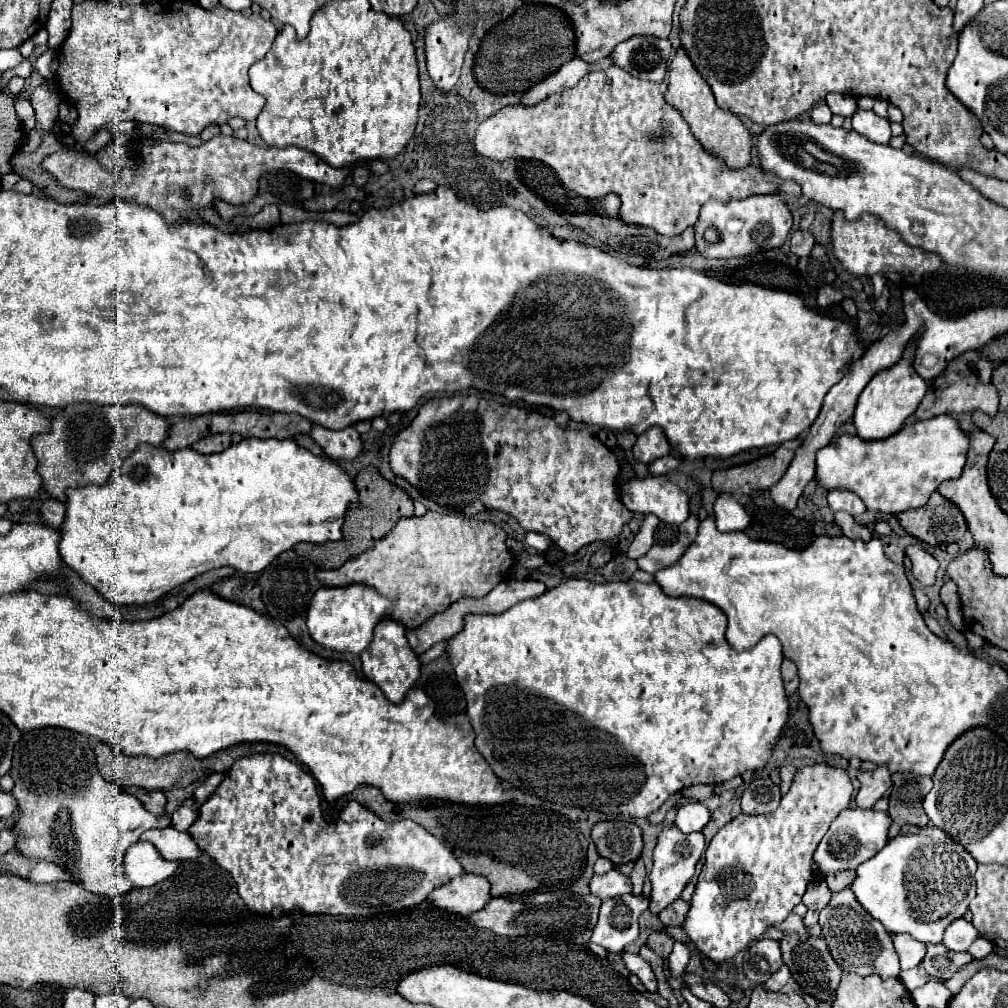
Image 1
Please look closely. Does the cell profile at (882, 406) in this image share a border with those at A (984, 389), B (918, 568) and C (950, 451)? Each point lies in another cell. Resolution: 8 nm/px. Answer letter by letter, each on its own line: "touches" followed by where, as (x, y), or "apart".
A: touches (920, 401)
B: apart
C: touches (883, 438)

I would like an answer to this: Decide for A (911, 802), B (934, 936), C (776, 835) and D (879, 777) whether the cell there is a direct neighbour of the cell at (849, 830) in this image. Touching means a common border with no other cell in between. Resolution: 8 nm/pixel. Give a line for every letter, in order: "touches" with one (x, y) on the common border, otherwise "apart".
A: touches (890, 823)
B: touches (873, 856)
C: touches (825, 832)
D: touches (865, 808)

